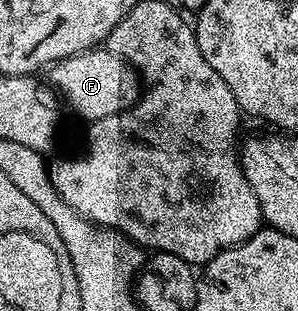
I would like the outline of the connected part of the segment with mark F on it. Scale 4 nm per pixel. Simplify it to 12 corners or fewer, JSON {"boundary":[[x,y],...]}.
{"boundary":[[107,47],[57,60],[47,83],[84,119],[133,108],[135,68]]}

